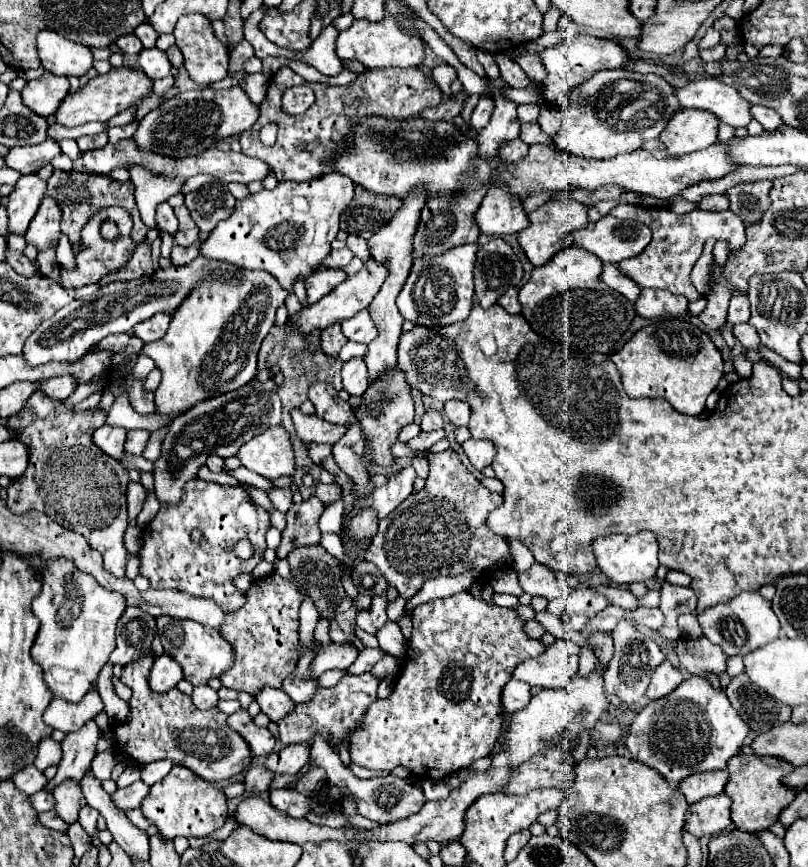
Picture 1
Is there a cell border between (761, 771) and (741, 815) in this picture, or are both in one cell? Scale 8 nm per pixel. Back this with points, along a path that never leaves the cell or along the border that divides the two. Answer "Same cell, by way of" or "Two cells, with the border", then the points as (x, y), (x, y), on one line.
Same cell, by way of (752, 793)

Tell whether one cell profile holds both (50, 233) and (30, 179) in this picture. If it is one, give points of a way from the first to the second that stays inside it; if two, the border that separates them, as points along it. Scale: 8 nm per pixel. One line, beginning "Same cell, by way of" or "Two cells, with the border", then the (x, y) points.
Two cells, with the border (24, 237), (42, 200), (47, 195)

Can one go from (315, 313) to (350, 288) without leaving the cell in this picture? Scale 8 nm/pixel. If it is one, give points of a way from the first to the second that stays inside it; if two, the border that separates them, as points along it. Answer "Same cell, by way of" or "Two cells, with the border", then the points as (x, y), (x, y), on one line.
Same cell, by way of (333, 303)

